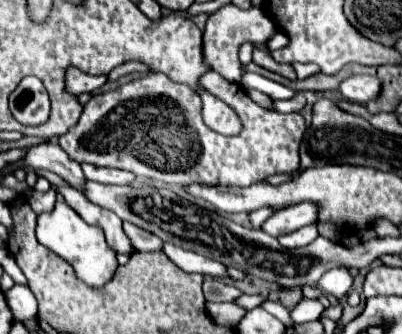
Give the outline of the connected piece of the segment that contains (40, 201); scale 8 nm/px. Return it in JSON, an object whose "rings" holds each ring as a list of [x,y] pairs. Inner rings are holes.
{"rings":[[[54,187],[48,191],[48,193],[28,193],[28,203],[30,203],[30,207],[32,207],[32,211],[34,213],[44,213],[44,211],[50,211],[52,207],[54,207],[54,203],[56,203],[56,191],[54,191]]]}

